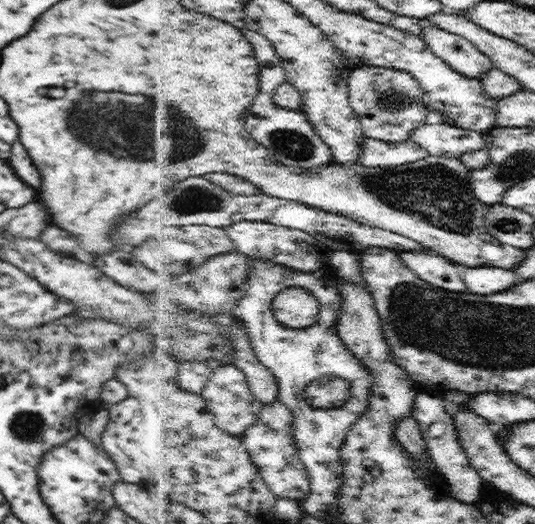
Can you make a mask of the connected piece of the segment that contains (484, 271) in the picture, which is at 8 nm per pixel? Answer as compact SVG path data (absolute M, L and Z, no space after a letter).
M495 266L464 267L461 273L471 293L497 294L517 285L515 284L517 282L515 271L505 268Z

